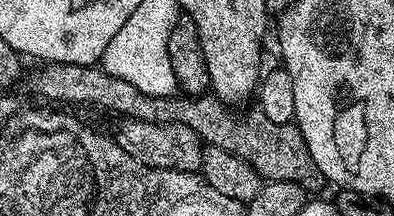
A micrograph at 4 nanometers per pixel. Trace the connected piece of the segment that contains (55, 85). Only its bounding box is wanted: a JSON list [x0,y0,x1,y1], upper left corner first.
[22,62,326,194]

